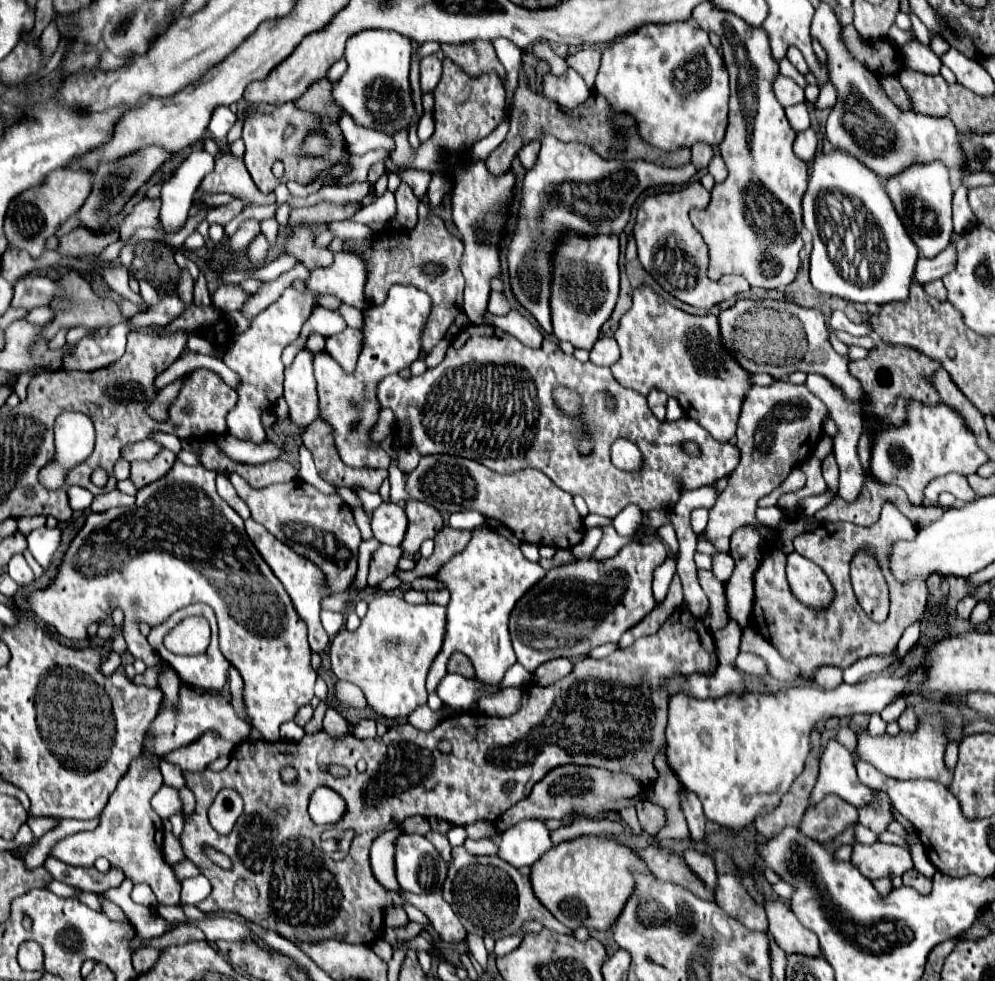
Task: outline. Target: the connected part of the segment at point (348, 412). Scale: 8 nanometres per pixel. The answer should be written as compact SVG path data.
M394 285L382 305L372 305L368 311L364 311L363 347L354 373L344 373L340 363L328 353L314 355L318 401L320 407L332 409L332 417L322 417L322 421L332 427L336 451L348 467L388 469L388 453L380 449L380 445L374 445L370 439L370 431L378 423L382 411L376 389L384 377L400 373L418 359L422 347L420 337L430 317L430 309L432 299L428 297L428 293L410 285Z

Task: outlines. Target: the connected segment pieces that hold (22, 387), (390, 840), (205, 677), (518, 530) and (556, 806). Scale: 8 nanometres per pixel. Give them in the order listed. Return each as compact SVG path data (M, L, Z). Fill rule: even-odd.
M32 371L32 373L25 373L24 375L21 375L19 377L15 386L15 392L21 401L23 401L27 397L27 387L30 381L39 373L40 372Z
M398 829L384 833L382 837L378 837L372 845L370 851L370 865L372 865L372 875L376 877L376 881L380 881L380 885L384 885L390 891L398 891L400 885L396 881L396 871L394 871L394 839L400 835Z
M196 603L196 605L190 605L190 607L180 609L180 611L174 613L166 623L162 623L162 625L158 625L158 627L154 627L154 629L150 631L148 643L152 645L152 649L154 649L166 663L170 663L170 667L180 675L180 679L182 679L184 683L190 683L192 687L200 687L200 689L206 689L206 691L222 691L222 687L226 685L230 663L222 657L222 653L220 653L220 649L218 649L218 627L216 627L216 617L214 617L214 611L212 611L208 605ZM190 615L200 615L200 617L206 617L206 619L208 619L208 623L210 623L210 627L212 627L212 641L210 641L210 647L206 649L204 655L194 655L194 657L174 655L174 653L170 653L170 651L164 647L162 639L164 639L164 635L166 635L172 627L176 627L176 623L180 623L184 617L190 617Z
M424 455L420 465L408 473L406 491L412 499L434 505L442 513L474 509L484 517L502 521L520 541L542 543L556 549L570 549L582 543L584 519L572 505L572 495L560 491L538 469L522 469L512 475L500 475L488 467L456 455Z
M564 765L552 769L540 783L534 785L530 797L526 801L516 803L508 813L504 813L496 825L504 833L512 825L516 825L522 819L534 817L534 819L562 819L564 815L578 811L584 817L596 817L604 811L620 811L624 807L634 807L638 801L646 797L646 791L640 789L640 785L622 773L610 773L606 769L596 767L580 767L580 765Z

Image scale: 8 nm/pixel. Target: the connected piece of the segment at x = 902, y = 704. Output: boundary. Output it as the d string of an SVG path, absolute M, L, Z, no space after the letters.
M900 697L896 699L896 703L888 705L884 711L882 711L882 719L884 723L892 723L892 721L898 721L898 717L902 715L902 711L906 709L906 697Z

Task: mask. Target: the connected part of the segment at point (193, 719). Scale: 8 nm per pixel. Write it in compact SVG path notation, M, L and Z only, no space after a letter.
M182 685L178 705L162 709L158 713L150 729L150 739L154 739L154 745L144 745L144 749L146 751L154 749L156 755L168 755L180 747L194 743L206 731L214 731L222 739L238 744L249 737L250 730L249 725L236 715L230 697L222 693L204 693L196 689L186 689Z

